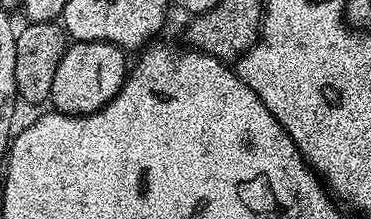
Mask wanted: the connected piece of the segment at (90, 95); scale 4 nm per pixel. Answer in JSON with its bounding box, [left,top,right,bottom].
[49,41,129,114]

